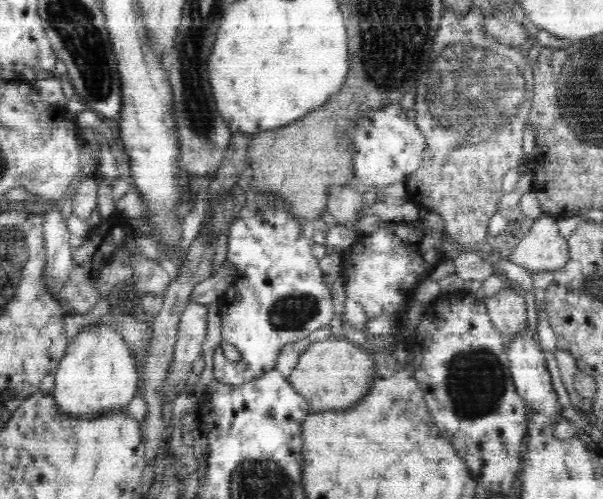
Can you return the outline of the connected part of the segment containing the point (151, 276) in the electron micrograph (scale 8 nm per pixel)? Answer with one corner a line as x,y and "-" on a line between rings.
139,254
132,258
131,265
134,269
131,278
139,292
143,294
150,293
151,295
165,295
165,291
167,291
167,287
171,283
171,276
166,272
166,269
163,269
162,265

